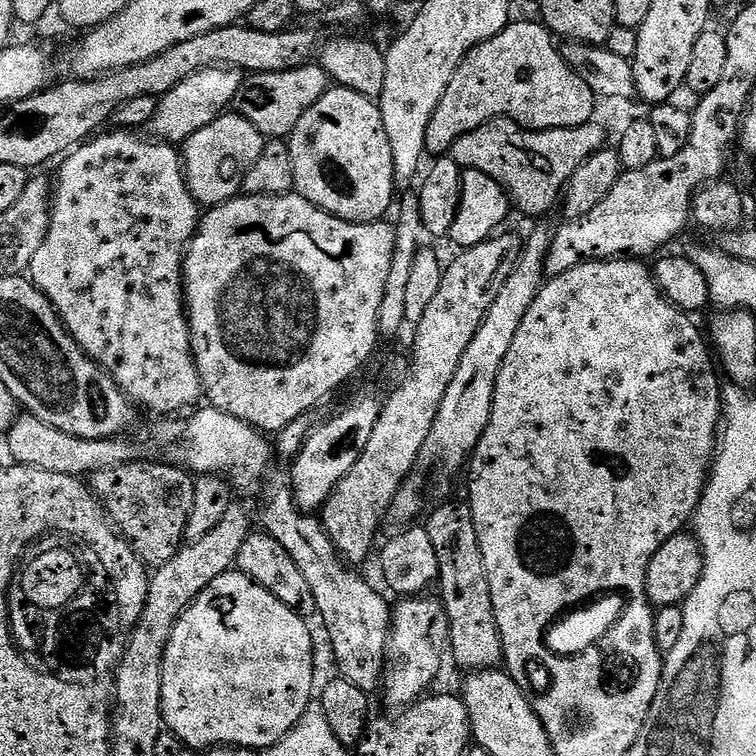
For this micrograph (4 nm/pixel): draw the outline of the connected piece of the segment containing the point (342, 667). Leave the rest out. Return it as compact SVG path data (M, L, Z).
M291 487L276 488L264 504L263 531L273 536L286 548L286 553L294 558L295 565L302 570L307 585L317 602L318 620L328 631L332 643L332 656L336 659L339 675L358 690L372 694L381 687L388 640L392 637L393 605L388 605L389 597L379 592L368 580L359 576L355 567L349 566L334 546L323 523L315 515L301 512L292 496Z

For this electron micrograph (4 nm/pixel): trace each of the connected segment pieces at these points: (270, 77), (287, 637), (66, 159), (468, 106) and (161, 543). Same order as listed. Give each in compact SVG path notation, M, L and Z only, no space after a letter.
M309 62L294 70L255 73L245 77L239 86L232 103L233 111L246 118L264 137L283 139L291 135L298 118L328 90L330 81L324 69L314 62Z
M233 570L222 574L218 578L214 578L214 582L210 582L210 586L206 586L206 590L202 590L200 597L180 615L179 620L177 620L174 626L172 640L168 643L169 657L175 658L176 655L180 655L176 660L176 664L180 667L181 674L188 680L196 679L196 684L186 685L184 692L172 693L173 661L167 659L162 662L162 714L164 715L164 728L180 739L187 748L193 750L199 750L199 748L207 750L221 746L251 748L255 750L273 748L295 726L298 718L302 718L302 714L314 700L314 692L312 696L312 683L316 680L316 652L312 649L312 632L308 629L308 625L310 624L307 619L299 616L294 609L283 604L270 590L264 589L244 572Z
M132 130L101 131L91 138L83 141L72 149L59 161L60 169L56 172L56 180L51 185L52 209L48 222L48 233L38 246L38 254L34 254L30 279L36 289L56 307L60 321L67 328L71 336L78 342L78 346L89 356L95 364L100 365L112 381L116 383L125 396L137 406L149 408L152 412L160 414L180 414L183 408L191 409L196 399L201 399L200 375L192 357L192 331L188 328L188 313L184 307L184 253L188 251L188 243L200 224L202 215L201 205L197 204L190 194L188 183L184 180L184 165L182 156L173 145L163 143L155 138L143 140Z
M509 22L492 40L472 48L454 70L442 102L426 126L425 153L443 157L462 134L478 130L488 120L503 118L541 132L593 123L598 97L564 61L563 51L543 23Z
M135 460L133 464L114 466L110 470L93 472L90 477L92 495L104 506L109 520L117 532L128 541L136 552L136 557L149 569L161 568L185 543L184 531L194 506L194 480L185 469L167 462L148 464L144 460Z

